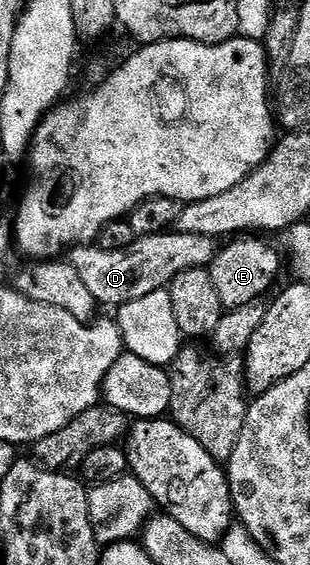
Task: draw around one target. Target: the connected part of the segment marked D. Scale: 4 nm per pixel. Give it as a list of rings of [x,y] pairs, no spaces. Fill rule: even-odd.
[[[167,231],[139,237],[124,251],[104,251],[94,243],[79,245],[69,250],[68,260],[72,267],[76,267],[76,275],[80,275],[88,291],[92,291],[99,306],[117,307],[132,303],[132,299],[144,299],[144,295],[152,295],[152,291],[166,289],[180,271],[207,268],[215,252],[213,237]]]

